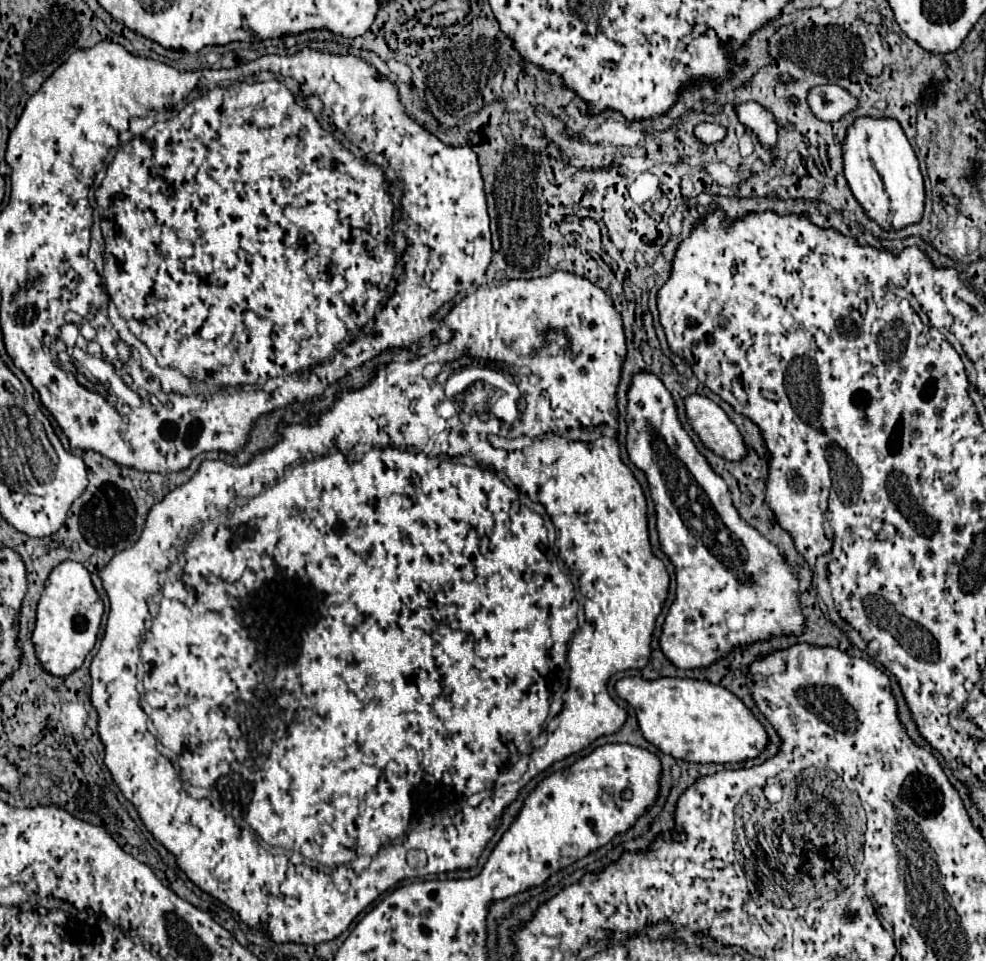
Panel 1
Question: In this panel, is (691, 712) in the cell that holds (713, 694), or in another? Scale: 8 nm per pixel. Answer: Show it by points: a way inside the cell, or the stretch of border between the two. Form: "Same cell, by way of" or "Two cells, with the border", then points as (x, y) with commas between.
Same cell, by way of (701, 703)

